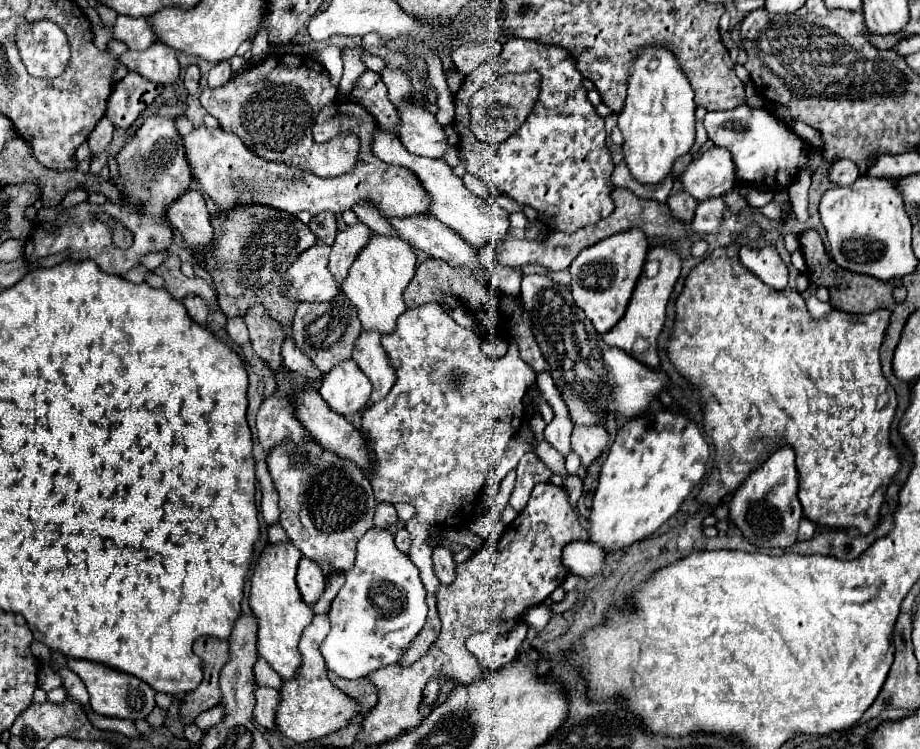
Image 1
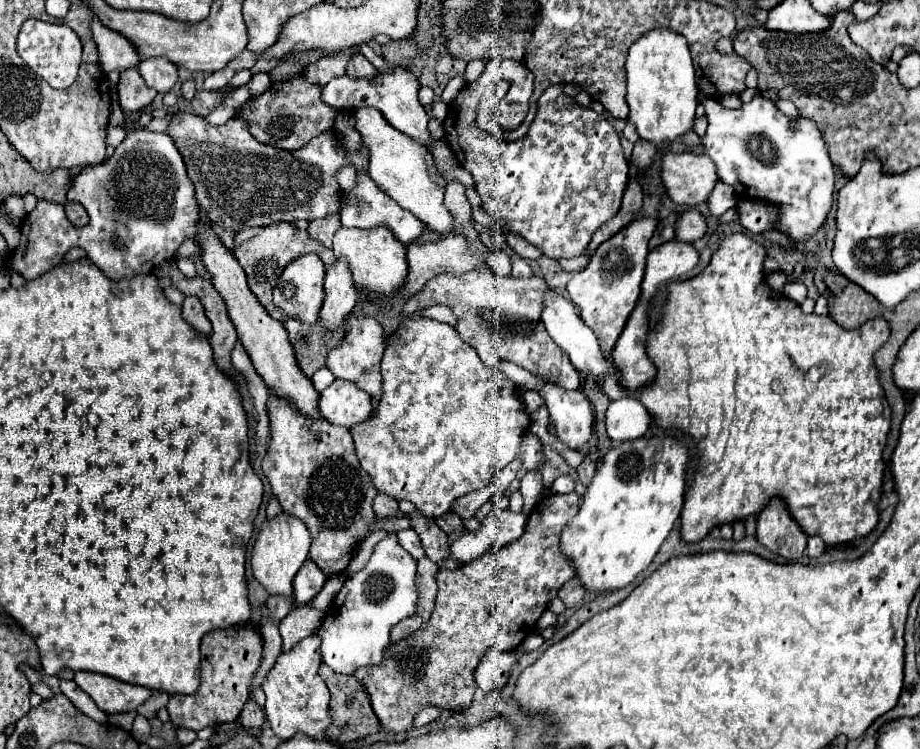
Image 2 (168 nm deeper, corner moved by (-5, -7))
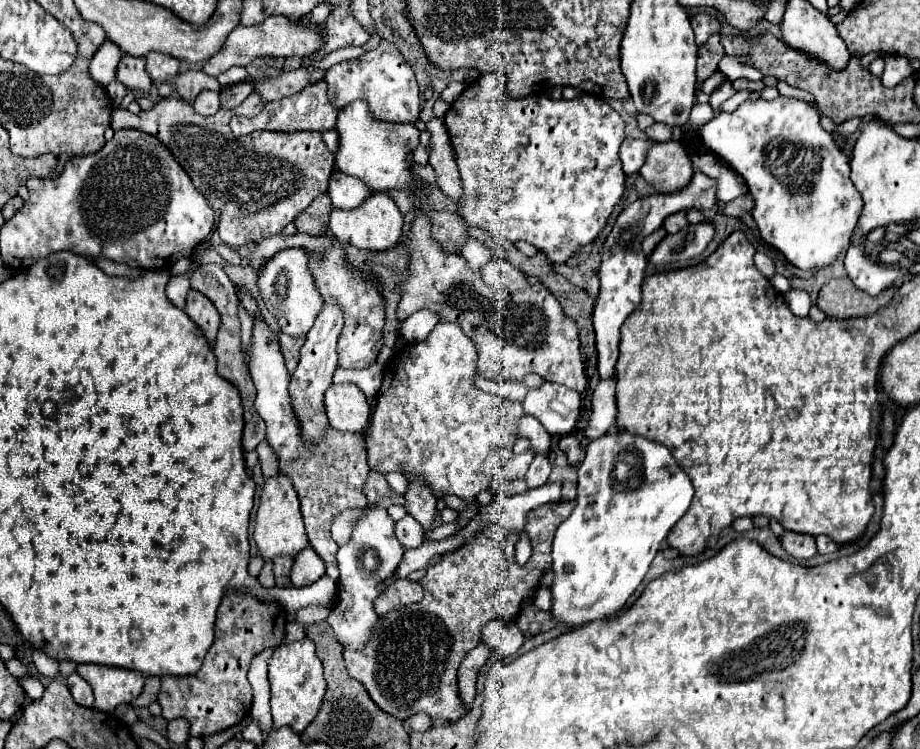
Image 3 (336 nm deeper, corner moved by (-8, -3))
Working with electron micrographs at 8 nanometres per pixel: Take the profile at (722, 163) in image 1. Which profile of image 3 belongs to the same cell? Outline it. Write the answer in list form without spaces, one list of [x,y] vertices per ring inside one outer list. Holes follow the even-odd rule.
[[[671,141],[655,143],[639,171],[639,175],[659,193],[675,193],[685,189],[693,179],[693,173],[693,161],[687,149]]]

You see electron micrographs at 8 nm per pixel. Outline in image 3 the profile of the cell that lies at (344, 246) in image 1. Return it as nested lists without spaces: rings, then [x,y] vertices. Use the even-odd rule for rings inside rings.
[[[325,303],[321,313],[315,319],[315,325],[307,333],[305,345],[301,347],[301,361],[295,369],[295,373],[291,375],[289,393],[293,399],[293,409],[297,413],[297,419],[301,421],[301,431],[309,443],[317,443],[329,425],[327,415],[325,415],[325,407],[323,407],[323,393],[329,389],[331,375],[337,367],[335,345],[337,345],[337,337],[341,333],[341,327],[343,327],[341,307],[337,303]]]

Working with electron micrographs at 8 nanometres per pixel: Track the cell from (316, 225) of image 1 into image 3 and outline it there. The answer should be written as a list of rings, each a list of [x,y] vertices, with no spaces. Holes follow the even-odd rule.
[[[329,195],[317,197],[305,213],[301,213],[295,219],[297,231],[299,233],[309,233],[309,235],[323,235],[329,231],[329,213],[333,211],[333,203],[329,201]]]

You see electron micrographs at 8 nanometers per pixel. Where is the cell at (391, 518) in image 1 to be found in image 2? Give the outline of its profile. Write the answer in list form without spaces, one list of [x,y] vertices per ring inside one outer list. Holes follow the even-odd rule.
[[[378,493],[374,497],[374,503],[372,503],[372,509],[376,513],[376,517],[380,519],[386,519],[386,517],[398,517],[400,511],[398,511],[398,501],[386,493]]]

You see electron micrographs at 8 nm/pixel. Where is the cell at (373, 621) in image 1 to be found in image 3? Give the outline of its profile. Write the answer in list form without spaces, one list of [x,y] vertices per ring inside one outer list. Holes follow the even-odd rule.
[[[367,505],[365,511],[367,513],[355,525],[351,541],[347,545],[339,547],[339,553],[337,553],[337,561],[339,561],[339,569],[341,569],[339,583],[337,583],[339,599],[327,617],[327,623],[333,629],[339,645],[343,649],[353,649],[353,651],[363,649],[369,643],[371,635],[375,633],[379,617],[373,609],[373,603],[381,595],[377,585],[393,579],[393,575],[397,573],[399,561],[403,561],[403,553],[405,553],[403,545],[399,543],[399,539],[395,535],[395,521],[387,515],[387,511],[379,505]],[[367,553],[375,553],[379,559],[379,563],[373,571],[367,571],[367,565],[365,565]]]

